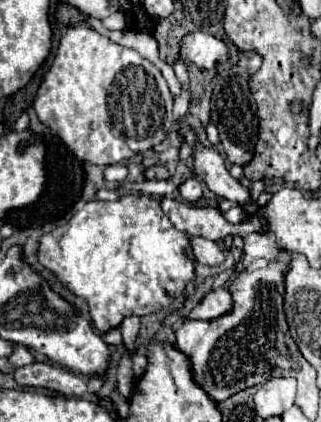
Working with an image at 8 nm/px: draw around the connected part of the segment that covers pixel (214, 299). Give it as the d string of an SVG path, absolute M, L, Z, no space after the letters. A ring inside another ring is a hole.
M216 288L208 294L204 294L204 298L200 300L200 304L196 308L190 310L188 318L218 318L220 314L226 314L226 310L230 310L232 306L232 298L228 294L226 288Z

